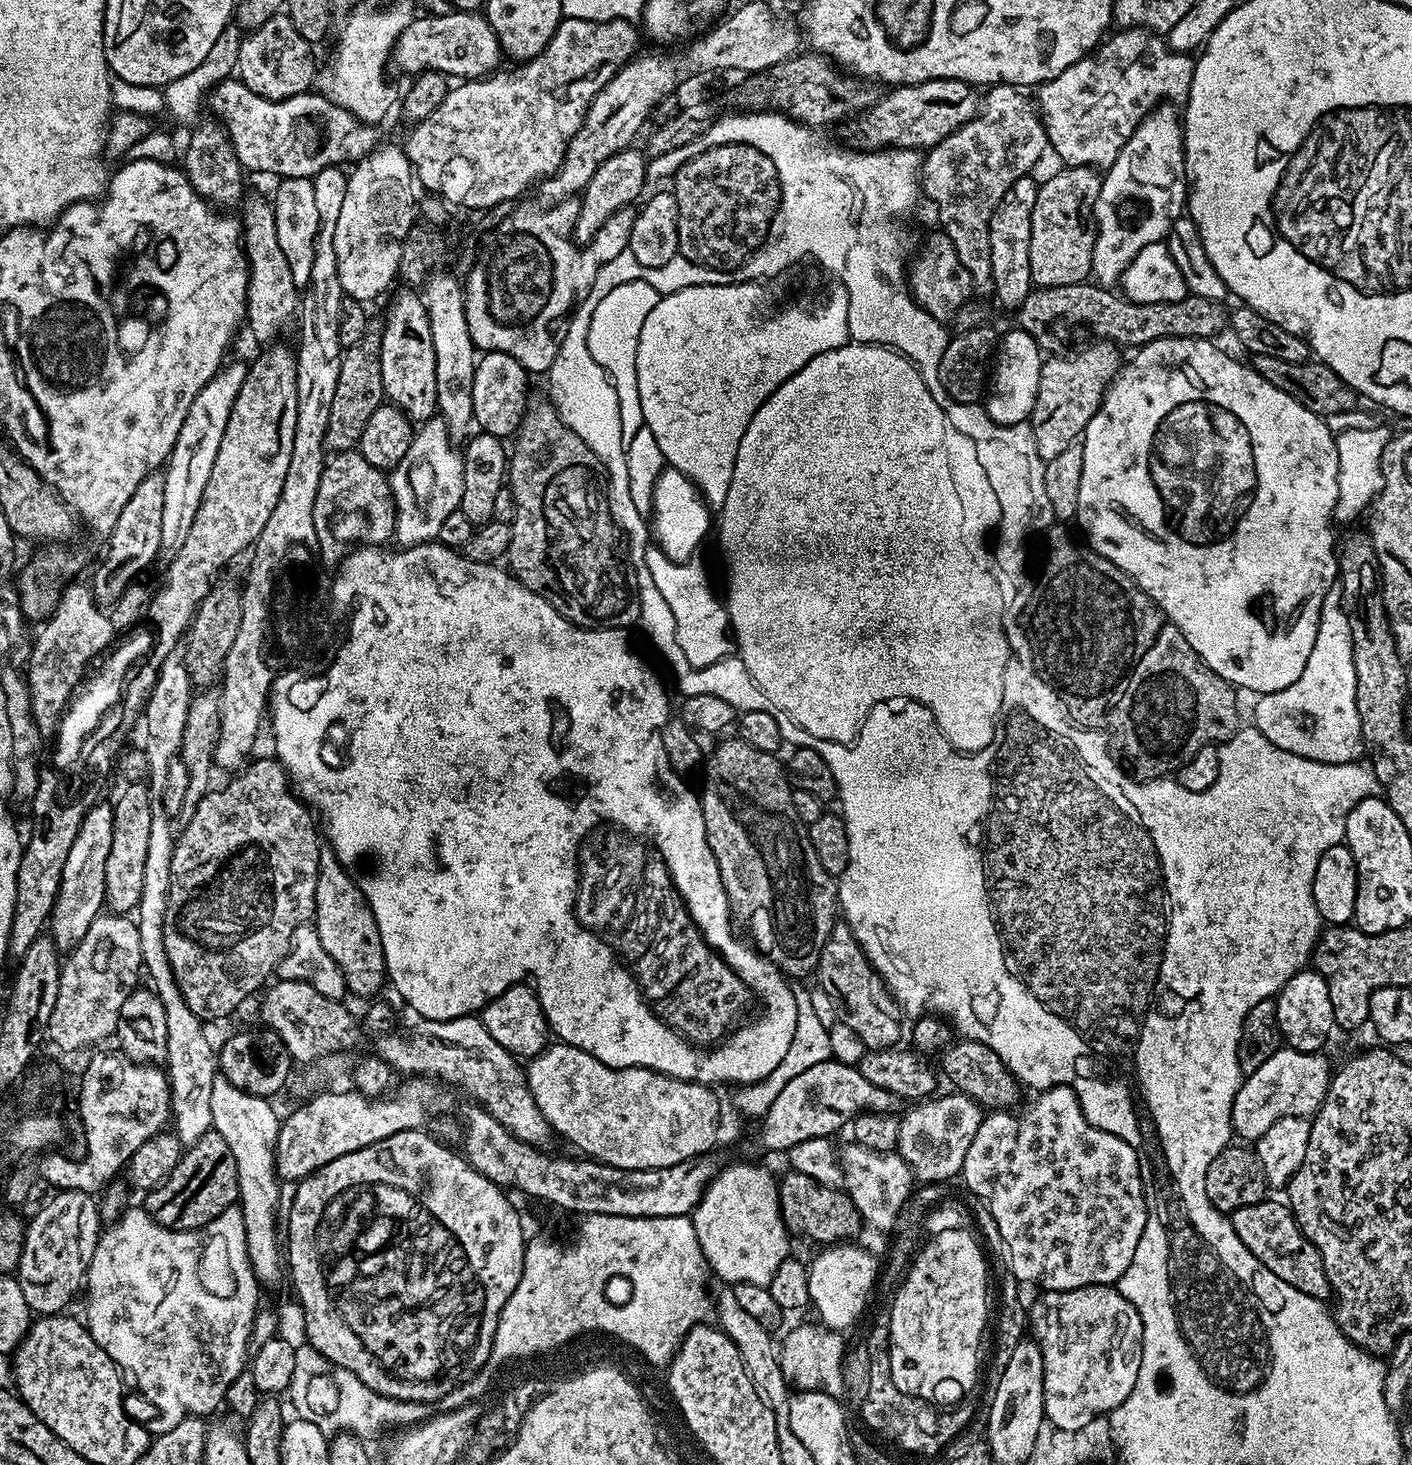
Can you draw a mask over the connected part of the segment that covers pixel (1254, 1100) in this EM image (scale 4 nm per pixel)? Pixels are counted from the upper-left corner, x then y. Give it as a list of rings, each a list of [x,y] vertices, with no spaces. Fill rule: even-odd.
[[[1281,1046],[1274,1055],[1266,1058],[1258,1070],[1243,1077],[1238,1094],[1232,1103],[1232,1130],[1241,1141],[1255,1142],[1278,1122],[1278,1118],[1303,1116],[1310,1118],[1320,1108],[1329,1090],[1332,1077],[1330,1066],[1323,1053],[1299,1052]]]

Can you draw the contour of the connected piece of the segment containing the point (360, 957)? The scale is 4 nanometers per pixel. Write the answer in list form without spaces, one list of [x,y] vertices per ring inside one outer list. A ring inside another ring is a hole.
[[[321,847],[318,858],[318,886],[314,890],[316,914],[314,926],[326,954],[334,958],[338,970],[342,970],[345,989],[356,996],[379,997],[388,980],[386,958],[382,950],[382,934],[374,914],[362,894],[357,877],[336,857],[330,847]]]

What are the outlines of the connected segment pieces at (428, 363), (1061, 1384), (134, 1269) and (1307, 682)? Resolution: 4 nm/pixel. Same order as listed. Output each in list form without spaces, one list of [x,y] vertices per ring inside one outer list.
[[[412,288],[400,291],[390,302],[386,312],[384,328],[380,337],[380,361],[382,362],[382,382],[385,397],[407,414],[413,423],[421,424],[437,413],[438,378],[434,362],[434,344],[430,333],[428,310],[423,297]]]
[[[1091,1284],[1065,1292],[1044,1290],[1039,1294],[1040,1301],[1030,1308],[1030,1332],[1042,1352],[1044,1419],[1062,1430],[1081,1431],[1084,1426],[1107,1417],[1134,1390],[1142,1366],[1142,1318],[1116,1286]]]
[[[132,1206],[125,1211],[119,1220],[109,1223],[101,1231],[100,1240],[96,1243],[94,1258],[88,1267],[86,1277],[86,1293],[88,1292],[88,1320],[86,1327],[88,1333],[110,1354],[110,1358],[121,1373],[132,1375],[132,1380],[136,1383],[136,1388],[156,1407],[156,1412],[160,1415],[161,1429],[178,1426],[188,1417],[207,1417],[207,1412],[212,1412],[216,1407],[224,1404],[226,1390],[246,1370],[246,1365],[250,1360],[250,1341],[252,1338],[252,1323],[256,1313],[262,1304],[262,1296],[252,1296],[252,1284],[255,1282],[255,1274],[252,1269],[250,1258],[247,1252],[246,1226],[243,1224],[243,1214],[239,1207],[227,1208],[218,1218],[214,1218],[205,1228],[195,1228],[189,1232],[174,1232],[171,1228],[164,1228],[160,1224],[155,1224],[144,1211],[143,1207]]]
[[[1337,606],[1323,608],[1316,625],[1318,634],[1314,638],[1314,650],[1306,658],[1306,670],[1286,690],[1265,692],[1257,699],[1260,701],[1256,704],[1254,726],[1274,746],[1290,750],[1290,754],[1327,764],[1357,762],[1366,749],[1360,736],[1350,626],[1346,614]]]

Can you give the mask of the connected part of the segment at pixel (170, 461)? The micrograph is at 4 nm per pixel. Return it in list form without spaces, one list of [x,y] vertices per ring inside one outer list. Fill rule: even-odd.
[[[227,363],[209,384],[198,390],[198,398],[190,402],[182,430],[178,430],[178,442],[174,442],[163,469],[166,495],[162,505],[162,542],[156,561],[157,567],[162,570],[175,560],[186,538],[190,538],[190,526],[194,526],[206,482],[210,482],[210,470],[214,470],[214,458],[218,458],[218,446],[222,446],[222,434],[226,434],[226,422],[230,418],[234,398],[238,398],[238,390],[242,390],[247,373],[247,363]]]

